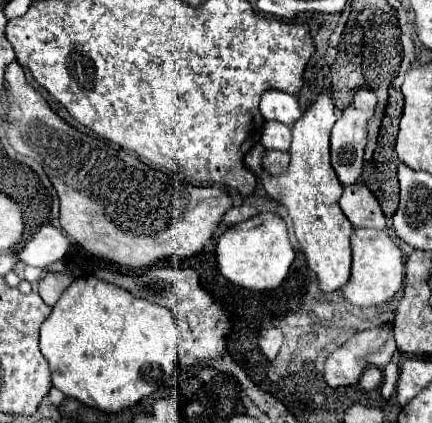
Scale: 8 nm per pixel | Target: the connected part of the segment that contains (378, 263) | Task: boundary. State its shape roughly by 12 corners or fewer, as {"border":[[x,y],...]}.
{"border":[[355,228],[341,288],[353,306],[379,306],[405,282],[401,248],[385,230]]}

